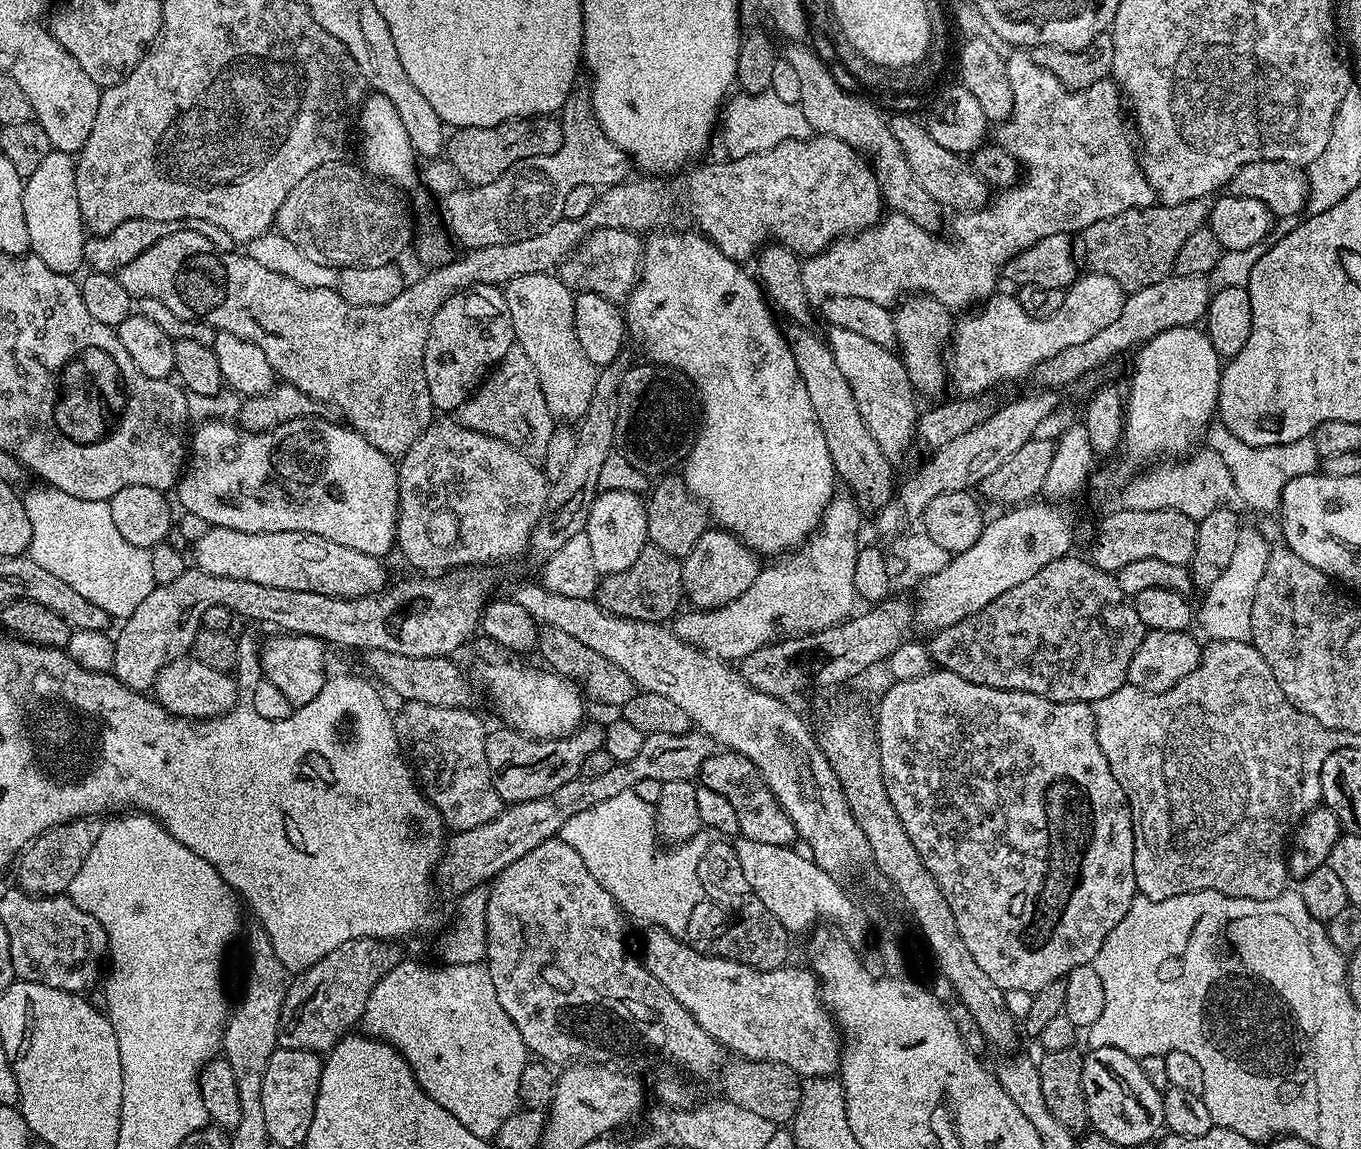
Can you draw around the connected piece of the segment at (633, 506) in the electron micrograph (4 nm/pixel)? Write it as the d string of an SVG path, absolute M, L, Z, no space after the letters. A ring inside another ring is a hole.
M630 490L600 492L588 511L586 531L594 566L601 577L630 570L630 566L634 566L634 558L642 554L644 545L648 543L648 509L641 493Z

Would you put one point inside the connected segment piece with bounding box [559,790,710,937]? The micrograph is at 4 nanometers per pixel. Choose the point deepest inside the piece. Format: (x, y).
(617, 839)

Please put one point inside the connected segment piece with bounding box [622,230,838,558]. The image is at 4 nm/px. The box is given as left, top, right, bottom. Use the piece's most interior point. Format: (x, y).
(759, 464)

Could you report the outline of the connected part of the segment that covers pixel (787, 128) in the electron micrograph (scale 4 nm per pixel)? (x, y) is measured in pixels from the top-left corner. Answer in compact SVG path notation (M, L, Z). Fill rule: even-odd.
M770 90L740 92L734 96L722 108L724 148L731 159L746 158L750 154L770 150L787 140L806 140L813 135L810 122L806 122L806 114L802 114L799 104L786 102Z

